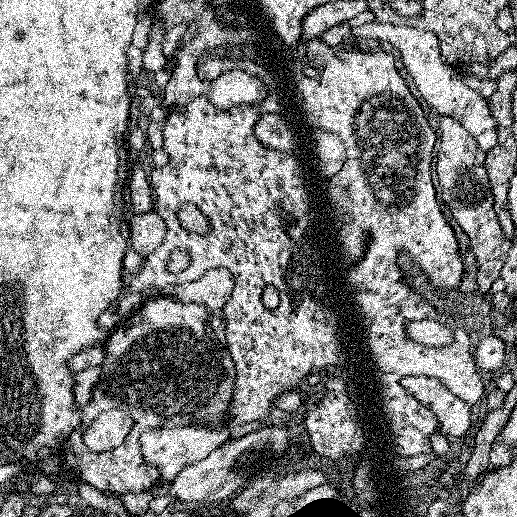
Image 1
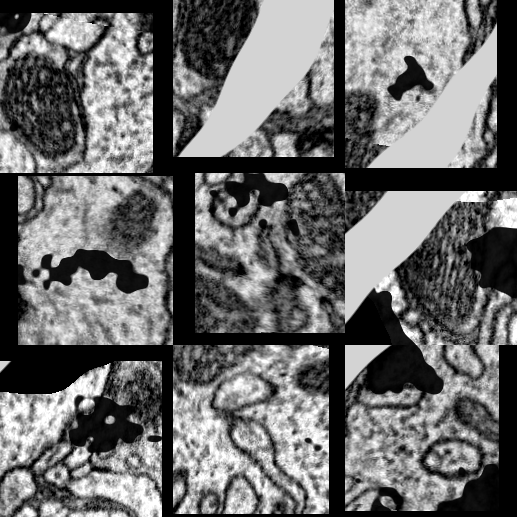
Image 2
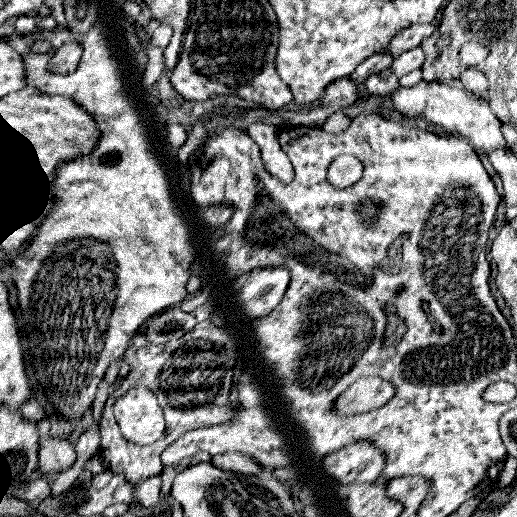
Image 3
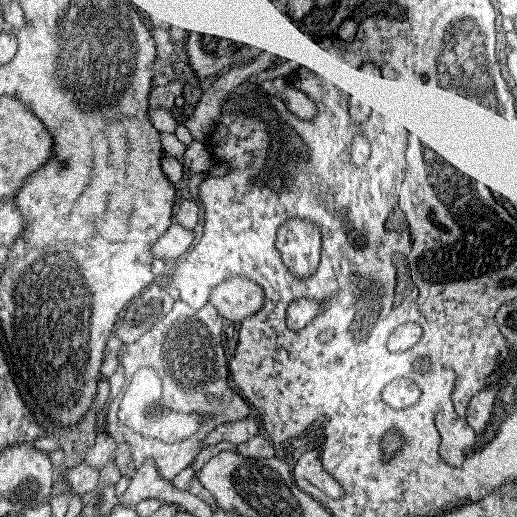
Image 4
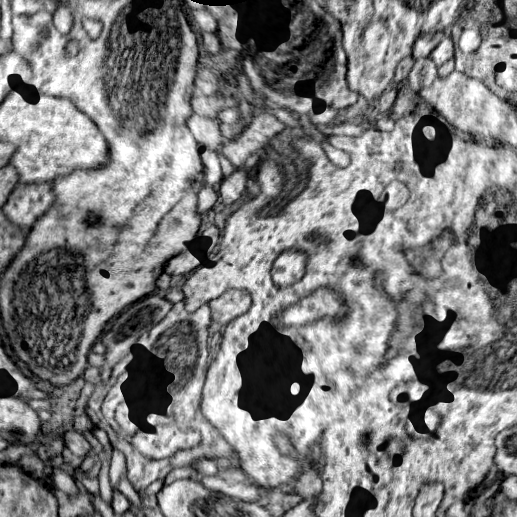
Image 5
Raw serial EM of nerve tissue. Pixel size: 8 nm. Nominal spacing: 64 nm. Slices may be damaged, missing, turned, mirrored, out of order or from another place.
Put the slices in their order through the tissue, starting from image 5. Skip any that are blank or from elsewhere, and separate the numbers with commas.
5, 4, 3, 2, 1

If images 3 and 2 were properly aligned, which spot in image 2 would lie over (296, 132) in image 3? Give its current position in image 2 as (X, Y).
(317, 137)

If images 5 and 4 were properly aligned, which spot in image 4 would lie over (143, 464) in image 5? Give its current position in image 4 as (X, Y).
(175, 451)

